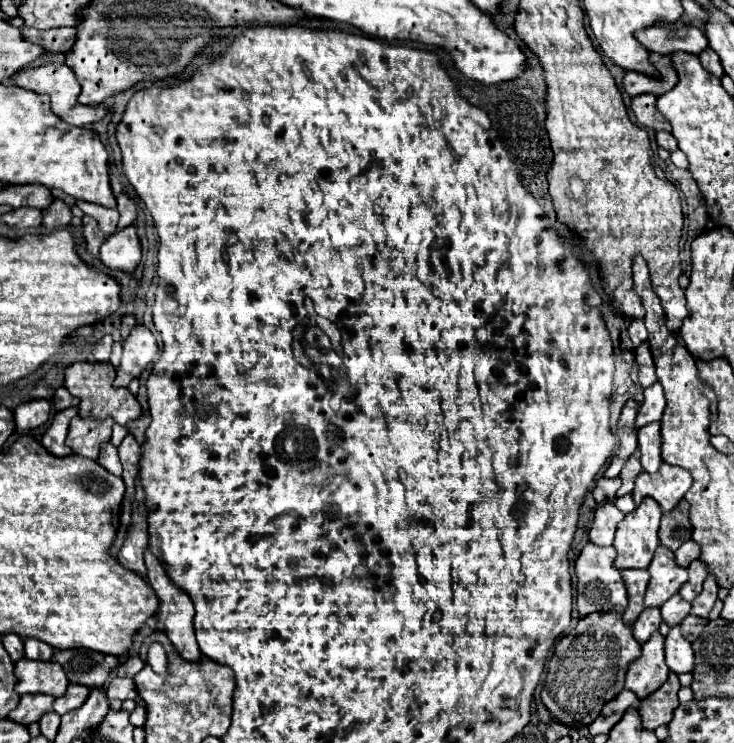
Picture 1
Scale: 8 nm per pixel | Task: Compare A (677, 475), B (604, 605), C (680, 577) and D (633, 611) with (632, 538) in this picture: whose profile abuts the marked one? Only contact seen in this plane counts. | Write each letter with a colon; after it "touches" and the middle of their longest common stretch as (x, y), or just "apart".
A: touches (653, 499)
B: touches (615, 558)
C: touches (653, 556)
D: touches (633, 568)

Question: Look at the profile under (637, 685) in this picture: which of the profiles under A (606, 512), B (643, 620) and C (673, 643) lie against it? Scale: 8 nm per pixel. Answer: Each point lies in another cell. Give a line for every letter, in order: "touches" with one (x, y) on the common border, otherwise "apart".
A: apart
B: touches (649, 637)
C: touches (664, 656)

